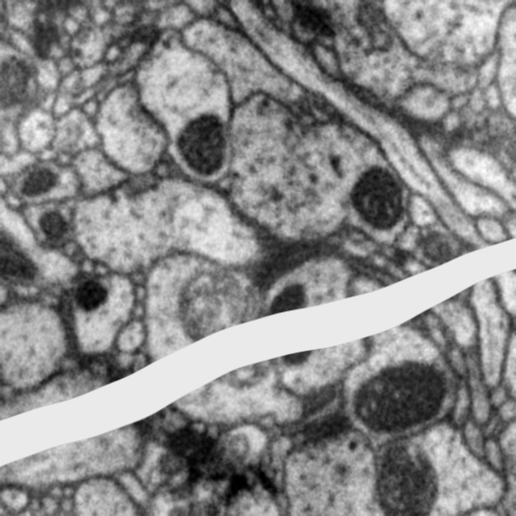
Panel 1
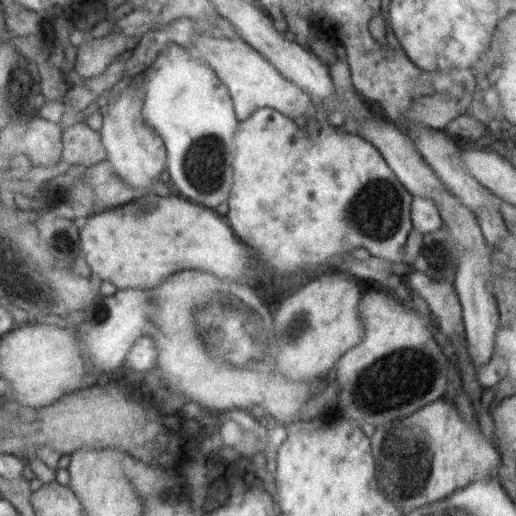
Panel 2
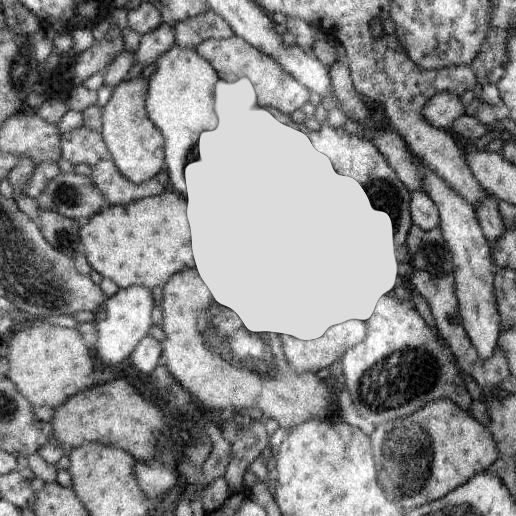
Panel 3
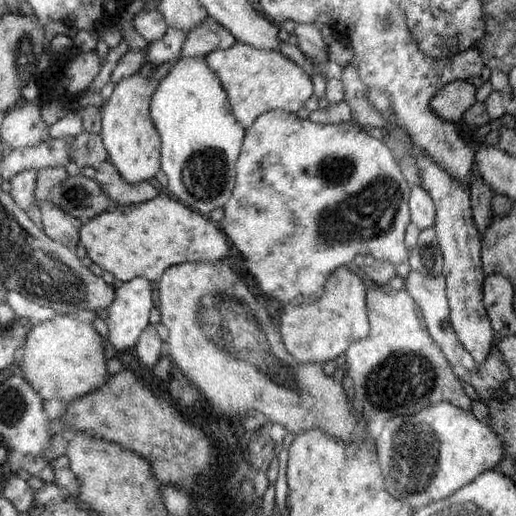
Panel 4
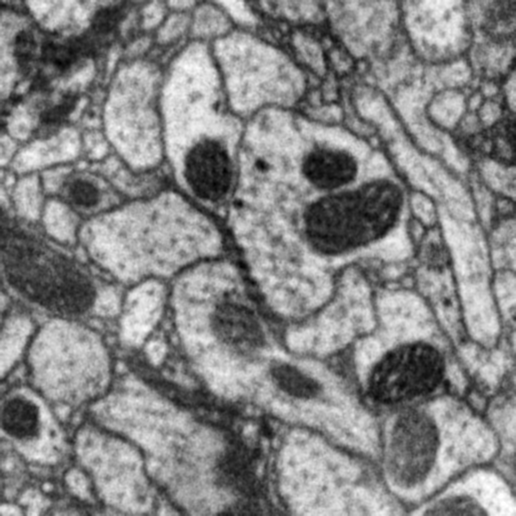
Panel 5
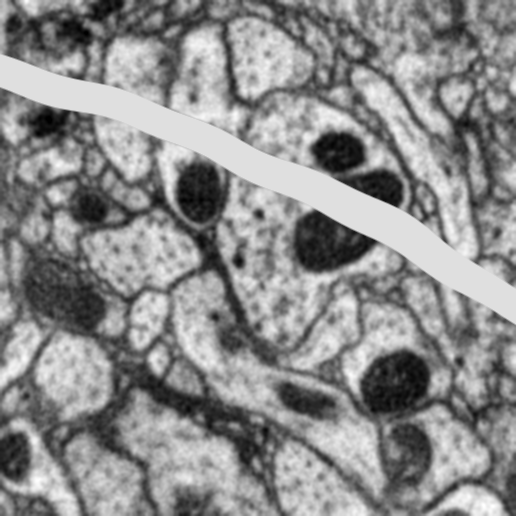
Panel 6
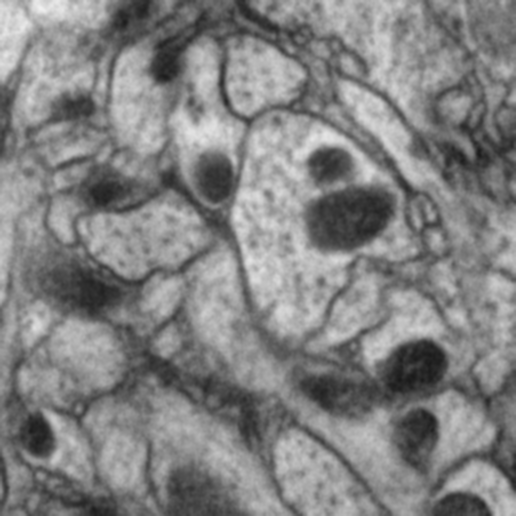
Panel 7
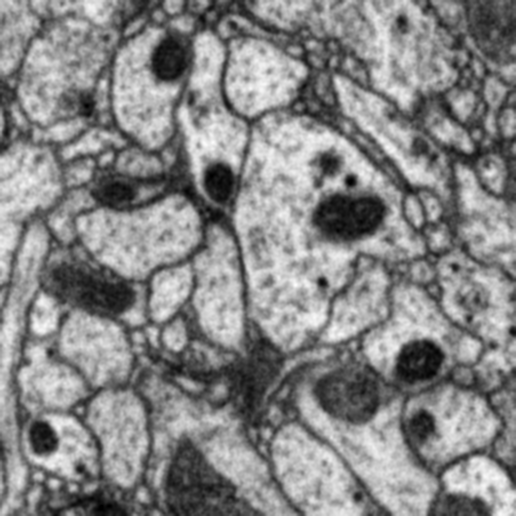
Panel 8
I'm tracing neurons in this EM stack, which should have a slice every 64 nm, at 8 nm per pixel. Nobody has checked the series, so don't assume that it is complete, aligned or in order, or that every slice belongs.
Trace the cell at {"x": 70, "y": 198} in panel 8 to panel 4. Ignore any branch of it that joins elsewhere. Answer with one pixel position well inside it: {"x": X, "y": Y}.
{"x": 57, "y": 225}

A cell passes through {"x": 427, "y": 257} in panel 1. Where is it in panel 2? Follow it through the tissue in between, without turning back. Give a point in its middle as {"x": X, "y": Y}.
{"x": 439, "y": 258}

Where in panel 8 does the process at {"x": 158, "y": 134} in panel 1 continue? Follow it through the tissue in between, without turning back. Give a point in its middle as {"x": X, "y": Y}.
{"x": 149, "y": 72}

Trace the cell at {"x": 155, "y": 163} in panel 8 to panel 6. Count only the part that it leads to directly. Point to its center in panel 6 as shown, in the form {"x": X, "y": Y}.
{"x": 131, "y": 200}

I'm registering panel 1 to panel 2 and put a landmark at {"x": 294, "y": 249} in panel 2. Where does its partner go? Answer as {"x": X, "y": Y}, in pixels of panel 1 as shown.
{"x": 295, "y": 228}

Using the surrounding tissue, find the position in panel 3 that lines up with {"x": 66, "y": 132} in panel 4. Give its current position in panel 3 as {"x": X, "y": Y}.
{"x": 66, "y": 131}

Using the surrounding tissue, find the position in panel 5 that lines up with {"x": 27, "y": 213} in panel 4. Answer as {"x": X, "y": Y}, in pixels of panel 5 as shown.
{"x": 26, "y": 212}

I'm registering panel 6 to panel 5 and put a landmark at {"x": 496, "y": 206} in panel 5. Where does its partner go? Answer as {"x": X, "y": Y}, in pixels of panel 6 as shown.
{"x": 493, "y": 199}

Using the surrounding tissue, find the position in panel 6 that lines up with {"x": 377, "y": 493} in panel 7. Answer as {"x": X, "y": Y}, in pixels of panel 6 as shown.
{"x": 370, "y": 506}

